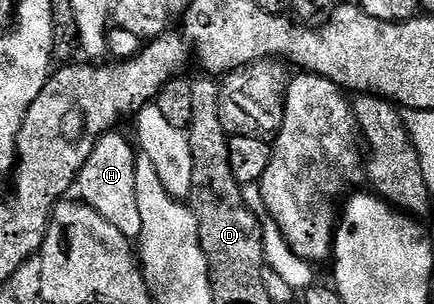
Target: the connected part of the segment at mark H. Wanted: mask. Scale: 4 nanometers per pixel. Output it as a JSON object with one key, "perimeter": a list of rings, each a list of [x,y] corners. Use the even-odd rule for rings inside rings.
{"perimeter":[[[121,131],[104,133],[95,145],[95,151],[87,159],[75,182],[76,192],[84,204],[90,205],[111,227],[123,231],[123,235],[130,239],[140,238],[143,218],[139,213],[139,199],[135,195],[135,169],[138,154],[135,145],[121,134]]]}

